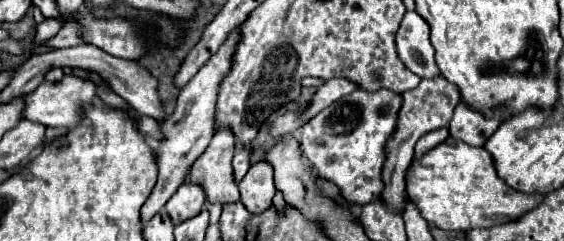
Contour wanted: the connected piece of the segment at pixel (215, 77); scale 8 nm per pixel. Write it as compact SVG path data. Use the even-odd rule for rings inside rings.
M237 26L233 32L229 32L227 40L221 44L221 48L215 52L215 56L211 56L209 62L185 84L185 88L179 92L175 112L165 120L165 124L161 124L161 132L163 132L165 140L161 140L159 148L157 148L159 180L157 180L151 196L147 198L147 202L141 208L143 224L147 224L159 210L163 210L167 200L175 194L175 190L189 176L191 164L205 152L209 140L213 138L217 92L219 92L219 86L221 86L221 80L227 76L227 72L231 68L233 54L235 54L235 48L237 48L239 42L241 42L241 26Z

